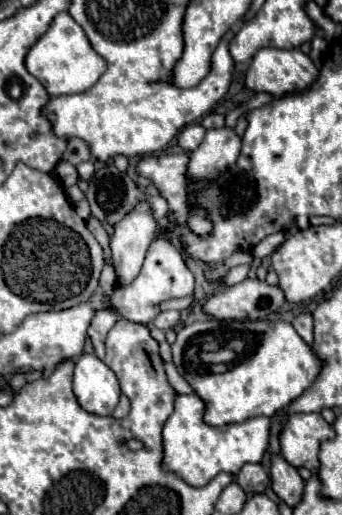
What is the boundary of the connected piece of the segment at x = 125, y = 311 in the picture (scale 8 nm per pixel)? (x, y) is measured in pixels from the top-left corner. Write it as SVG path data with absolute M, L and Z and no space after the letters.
M159 237L149 247L149 253L145 257L143 269L137 275L137 279L127 287L117 285L115 293L111 297L111 303L117 311L117 315L121 315L129 321L135 321L135 323L151 323L159 313L157 305L161 301L167 301L173 297L187 297L193 293L193 285L195 285L195 281L193 281L191 271L185 265L183 251L179 247L175 247L171 241Z

